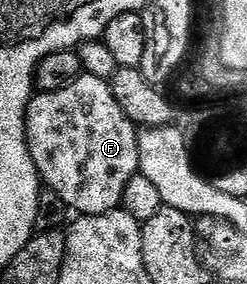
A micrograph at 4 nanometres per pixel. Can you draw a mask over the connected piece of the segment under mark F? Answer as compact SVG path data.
M89 73L61 92L32 97L27 109L27 143L42 185L57 192L68 211L79 216L120 209L125 184L139 173L139 130L125 116L110 85Z

